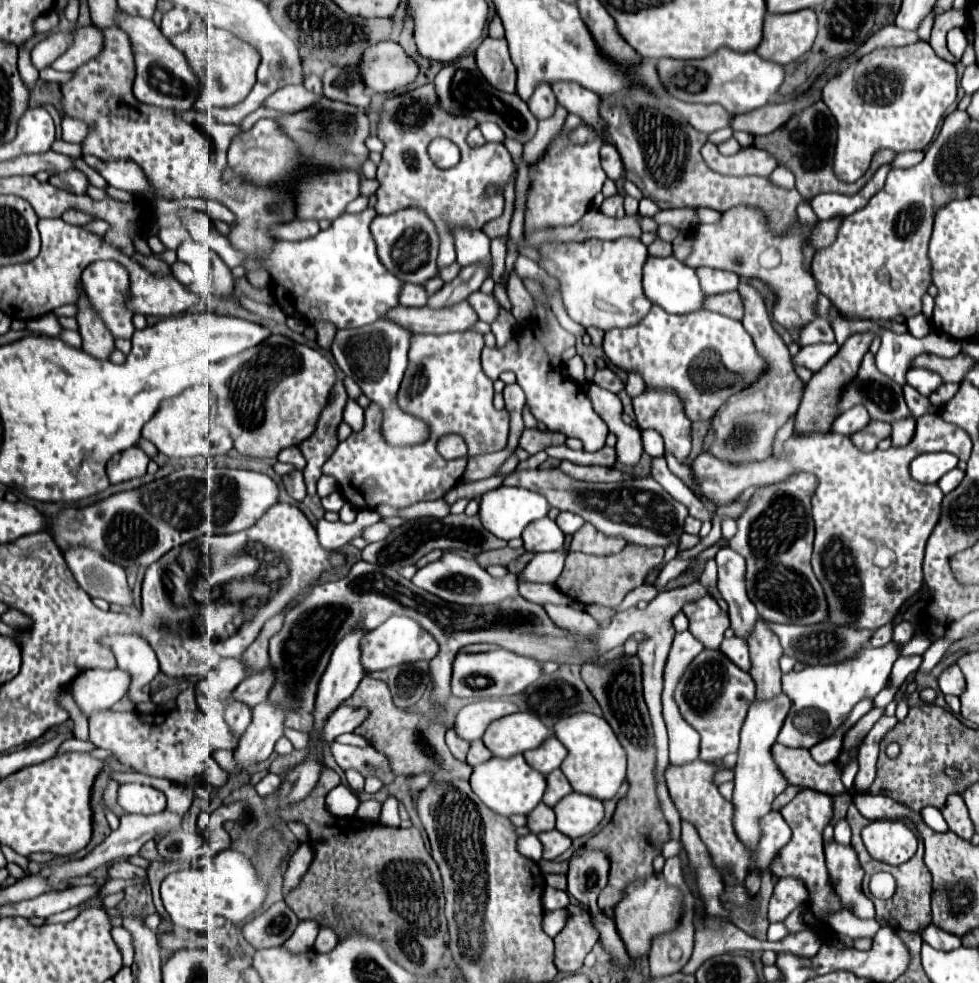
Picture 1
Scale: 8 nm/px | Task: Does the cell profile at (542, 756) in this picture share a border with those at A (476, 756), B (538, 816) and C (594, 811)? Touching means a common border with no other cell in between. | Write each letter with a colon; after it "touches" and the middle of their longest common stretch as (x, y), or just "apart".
A: apart
B: apart
C: apart

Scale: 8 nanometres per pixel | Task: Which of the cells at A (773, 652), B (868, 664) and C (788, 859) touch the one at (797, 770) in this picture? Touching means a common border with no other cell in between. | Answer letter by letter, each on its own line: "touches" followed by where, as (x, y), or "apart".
A: apart
B: touches (792, 747)
C: touches (818, 791)

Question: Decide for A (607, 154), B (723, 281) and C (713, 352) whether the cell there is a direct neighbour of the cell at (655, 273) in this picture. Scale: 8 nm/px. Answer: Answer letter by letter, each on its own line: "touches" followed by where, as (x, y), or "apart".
A: apart
B: touches (699, 283)
C: touches (675, 313)

